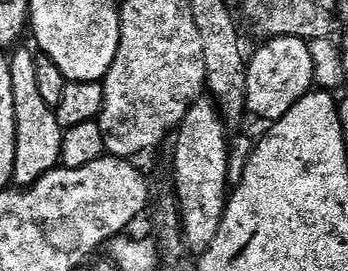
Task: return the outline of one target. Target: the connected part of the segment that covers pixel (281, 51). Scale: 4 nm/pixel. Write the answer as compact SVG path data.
M276 36L268 39L248 61L247 70L247 108L250 115L254 114L272 124L280 120L306 96L315 84L314 64L311 58L310 43L306 40L292 36Z

